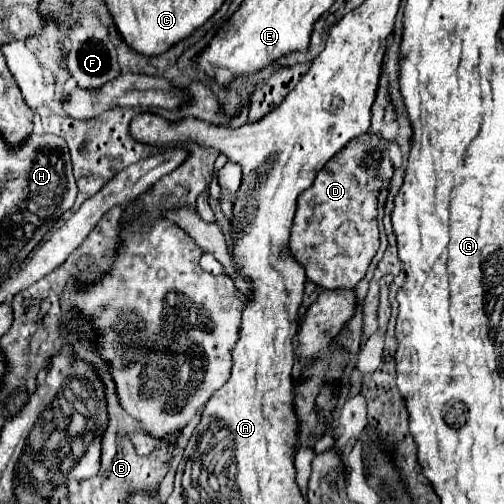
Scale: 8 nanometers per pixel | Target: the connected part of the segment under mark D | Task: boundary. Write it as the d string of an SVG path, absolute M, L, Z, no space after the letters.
M363 134L349 142L325 168L317 174L313 186L299 196L297 214L291 228L291 252L301 264L305 264L307 278L323 288L353 288L363 276L365 270L379 248L379 230L377 230L377 194L383 184L389 184L393 176L393 164L385 156L381 138L373 134Z

